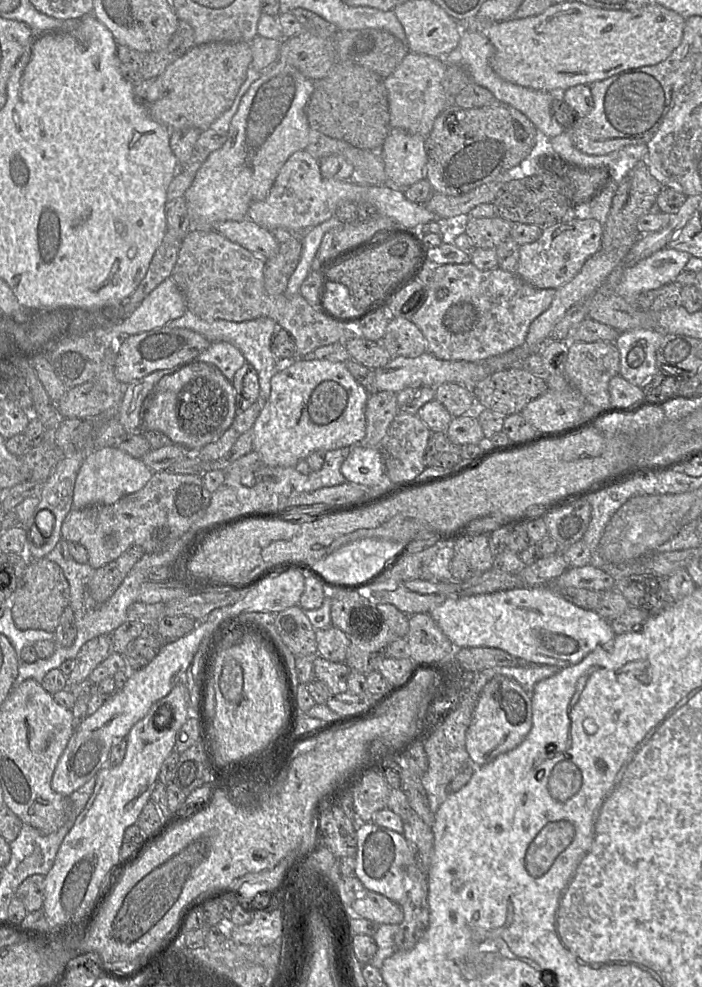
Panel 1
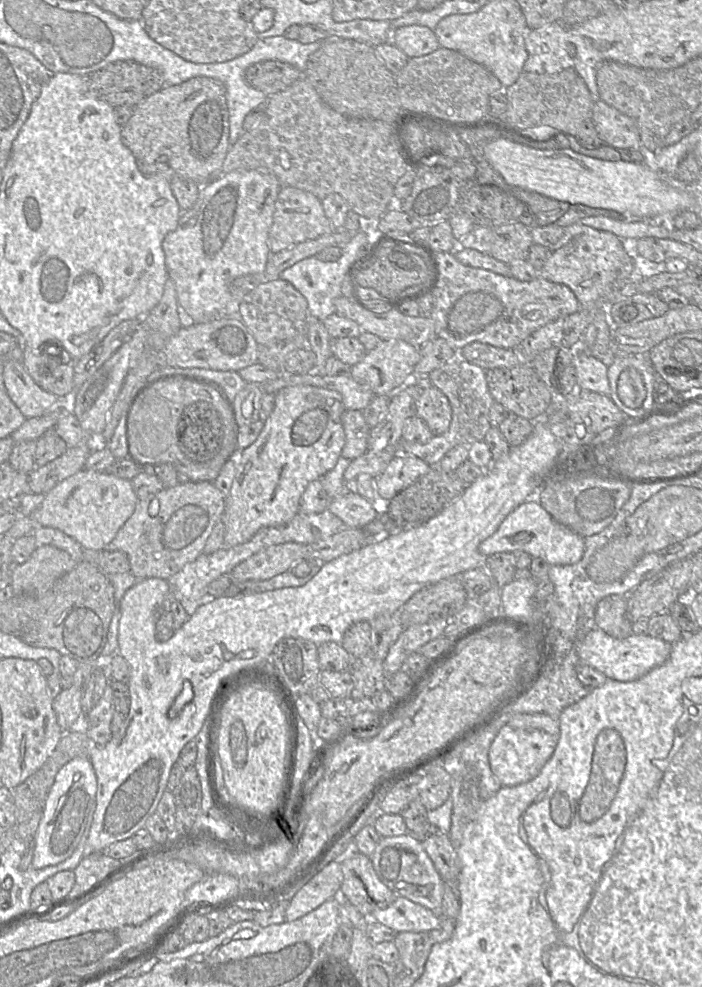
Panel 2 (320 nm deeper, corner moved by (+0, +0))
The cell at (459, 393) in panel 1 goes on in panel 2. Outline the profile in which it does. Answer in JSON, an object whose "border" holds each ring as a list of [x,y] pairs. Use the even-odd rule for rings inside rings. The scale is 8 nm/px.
{"border":[[[423,383],[414,405],[414,415],[427,424],[433,435],[441,435],[450,426],[452,410],[448,398],[439,389]]]}

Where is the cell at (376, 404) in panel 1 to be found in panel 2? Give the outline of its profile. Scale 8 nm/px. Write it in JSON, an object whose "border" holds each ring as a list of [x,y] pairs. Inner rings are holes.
{"border":[[[346,410],[341,417],[345,445],[341,456],[352,461],[365,453],[371,428],[367,425],[362,411]]]}

